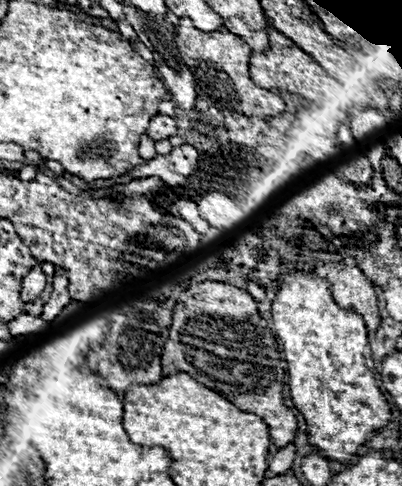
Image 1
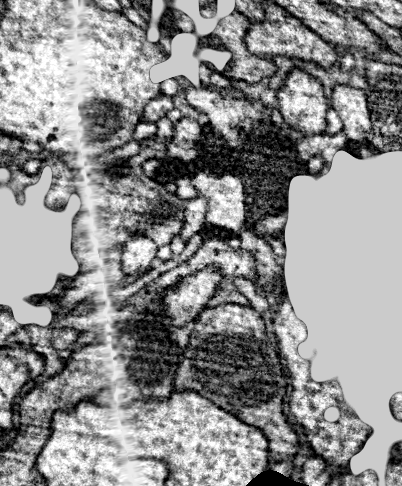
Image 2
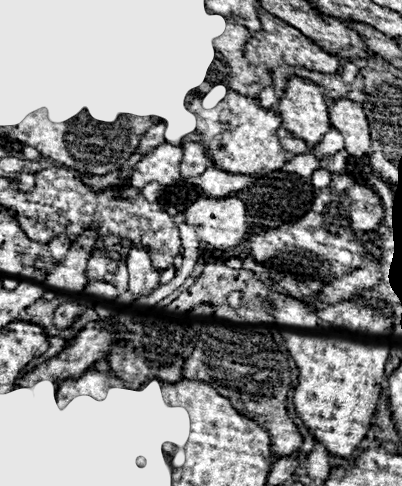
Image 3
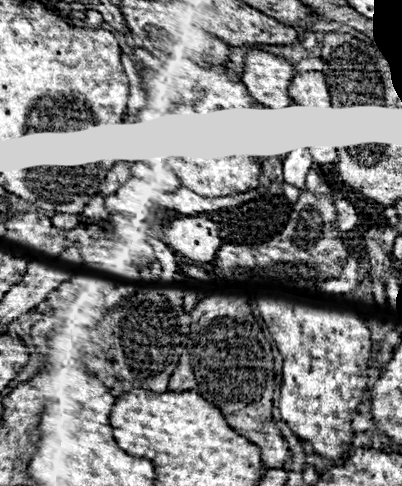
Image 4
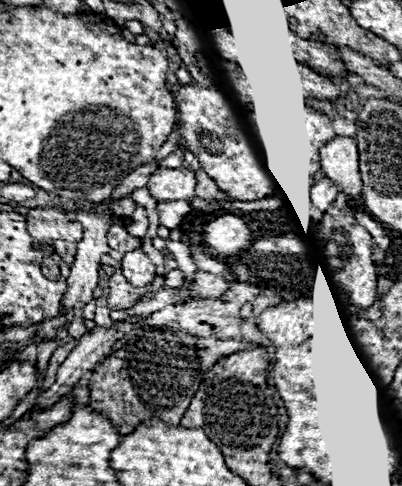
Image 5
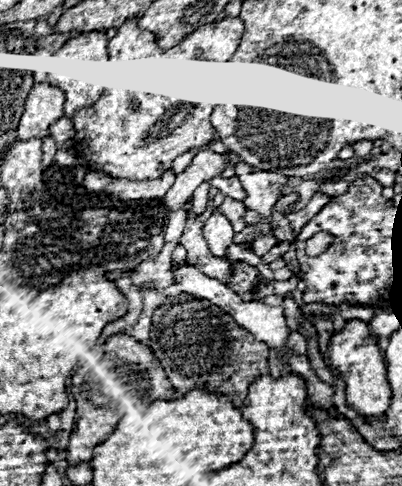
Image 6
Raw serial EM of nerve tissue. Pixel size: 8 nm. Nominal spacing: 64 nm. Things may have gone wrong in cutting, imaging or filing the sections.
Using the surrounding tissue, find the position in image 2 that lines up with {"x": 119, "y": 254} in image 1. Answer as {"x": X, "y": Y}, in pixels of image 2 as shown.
{"x": 106, "y": 216}

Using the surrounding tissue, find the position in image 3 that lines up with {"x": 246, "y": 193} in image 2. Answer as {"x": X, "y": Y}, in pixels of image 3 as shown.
{"x": 245, "y": 211}

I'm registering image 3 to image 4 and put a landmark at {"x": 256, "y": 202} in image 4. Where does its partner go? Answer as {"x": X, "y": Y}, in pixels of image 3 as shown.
{"x": 285, "y": 182}

